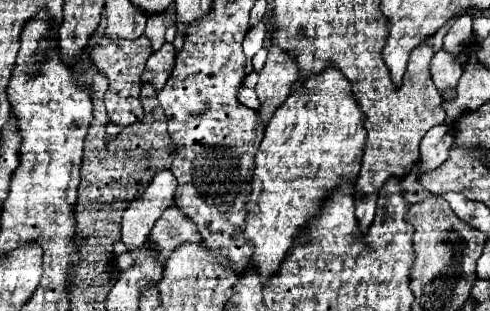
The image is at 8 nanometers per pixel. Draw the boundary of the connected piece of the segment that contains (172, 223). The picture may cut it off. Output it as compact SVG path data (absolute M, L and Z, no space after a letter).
M172 205L170 209L166 209L166 213L162 213L150 233L150 245L158 249L158 259L162 261L162 267L166 267L170 253L186 241L202 243L202 237L198 233L198 227L190 219L186 219L178 207Z

